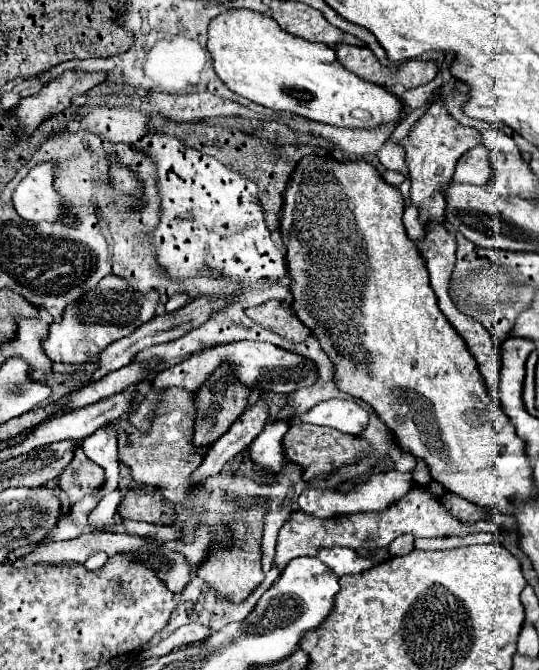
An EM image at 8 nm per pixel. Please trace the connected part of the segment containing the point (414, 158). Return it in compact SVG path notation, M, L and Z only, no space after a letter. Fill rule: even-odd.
M432 101L424 115L418 119L414 125L410 137L402 141L406 149L406 165L410 169L410 179L412 179L412 189L410 189L410 199L414 205L418 205L422 219L426 221L444 221L444 209L446 209L446 199L444 199L444 187L450 183L456 161L474 145L480 145L480 133L472 127L462 127L458 121L452 121L448 113L444 113L444 105L440 101Z

